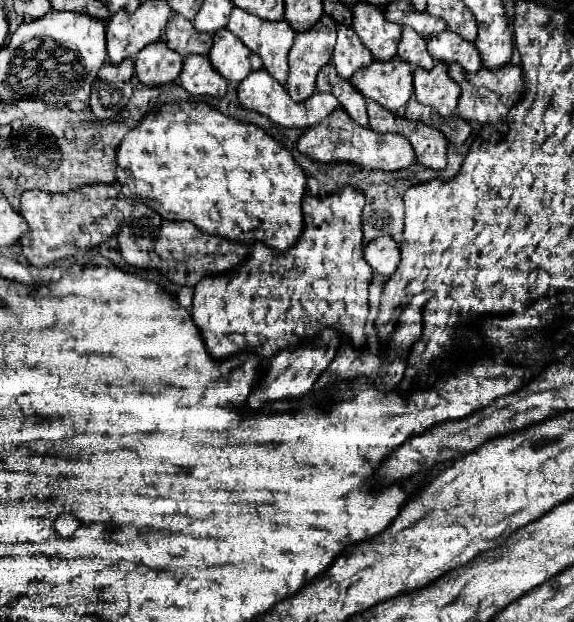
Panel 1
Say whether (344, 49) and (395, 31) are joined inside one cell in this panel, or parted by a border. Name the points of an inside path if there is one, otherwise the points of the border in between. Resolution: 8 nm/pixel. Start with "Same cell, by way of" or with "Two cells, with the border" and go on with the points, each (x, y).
Two cells, with the border (351, 24), (353, 30), (357, 33), (357, 36), (361, 37), (363, 44), (365, 44), (365, 46), (369, 48), (369, 50), (373, 53), (374, 59)

